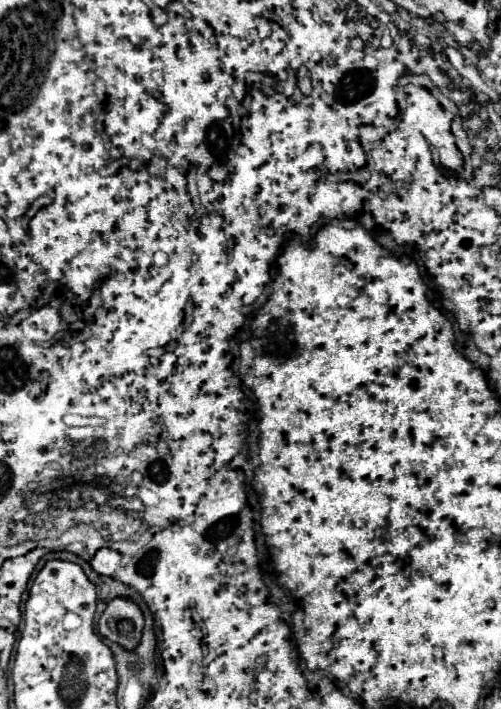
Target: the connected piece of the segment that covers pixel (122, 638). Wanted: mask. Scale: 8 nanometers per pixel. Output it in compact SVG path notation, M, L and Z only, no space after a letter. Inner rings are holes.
M120 596L110 600L104 614L98 620L98 630L112 642L132 650L140 642L144 626L144 616L132 600L122 600ZM112 622L112 624L110 624Z

